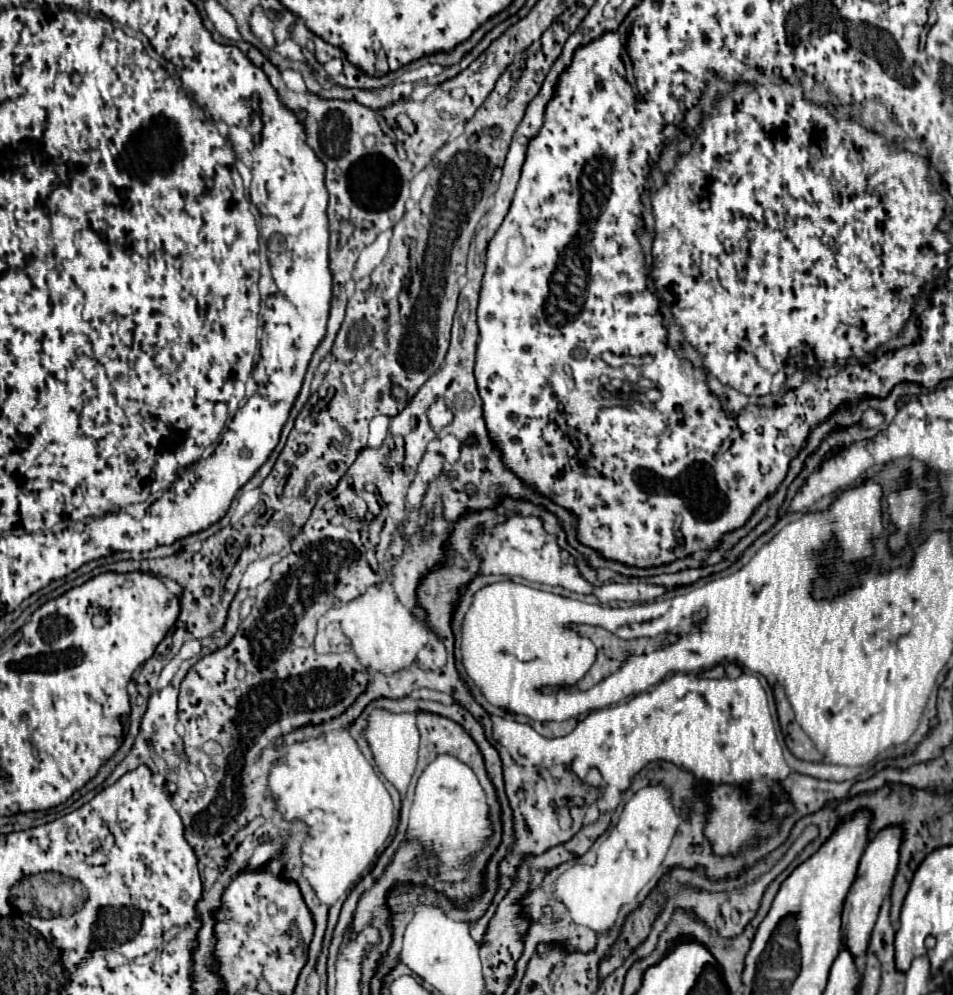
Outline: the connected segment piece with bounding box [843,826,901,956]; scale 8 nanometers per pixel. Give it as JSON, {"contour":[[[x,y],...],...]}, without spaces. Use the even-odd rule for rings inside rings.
{"contour":[[[887,826],[885,830],[879,830],[877,836],[867,844],[857,878],[849,890],[849,896],[845,900],[843,908],[843,936],[845,936],[845,946],[849,946],[853,956],[859,956],[861,952],[867,950],[871,930],[875,926],[879,908],[883,904],[883,898],[889,894],[893,886],[893,878],[897,874],[897,864],[899,864],[899,846],[901,846],[901,826]]]}

